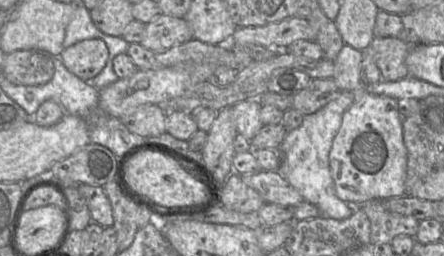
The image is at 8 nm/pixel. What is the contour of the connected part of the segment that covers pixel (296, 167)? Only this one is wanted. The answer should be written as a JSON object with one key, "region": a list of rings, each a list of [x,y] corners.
{"region":[[[341,91],[325,106],[315,113],[304,116],[301,125],[288,131],[280,148],[280,166],[278,172],[292,185],[303,199],[315,205],[321,216],[343,220],[349,218],[355,207],[341,200],[335,191],[334,180],[330,171],[329,152],[341,123],[344,112],[352,105],[352,92]]]}

